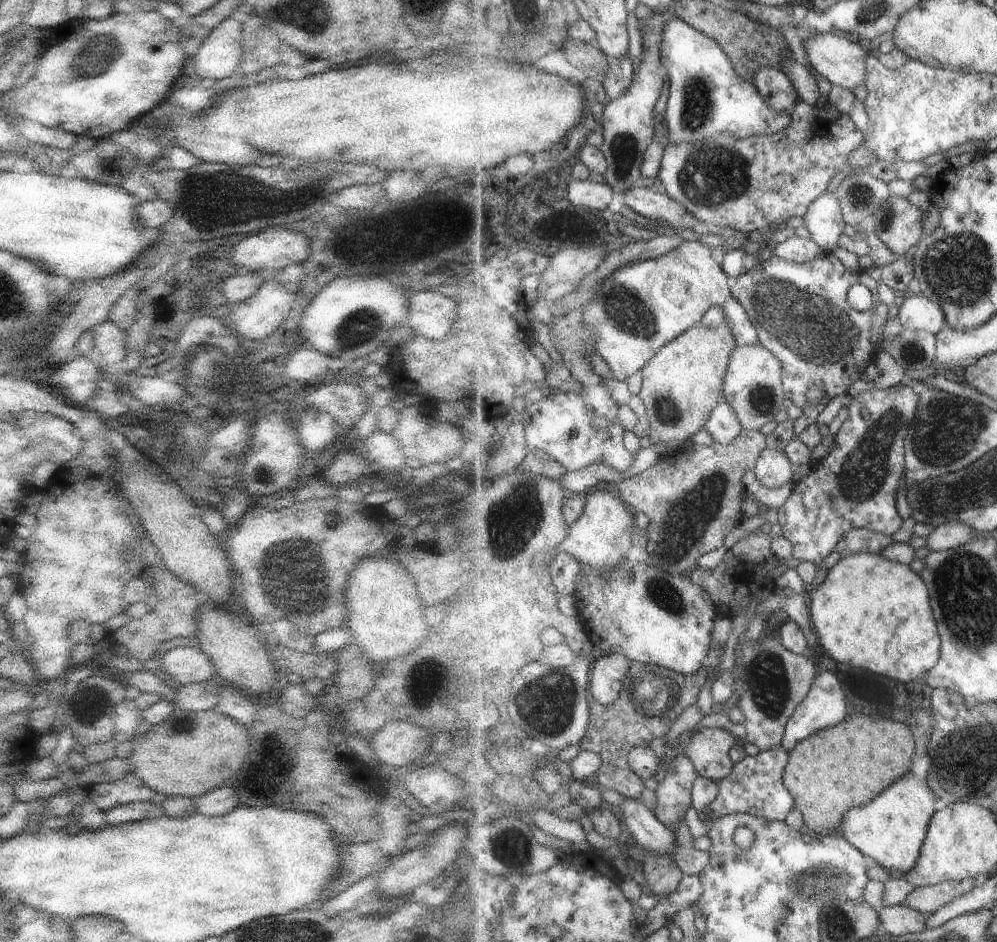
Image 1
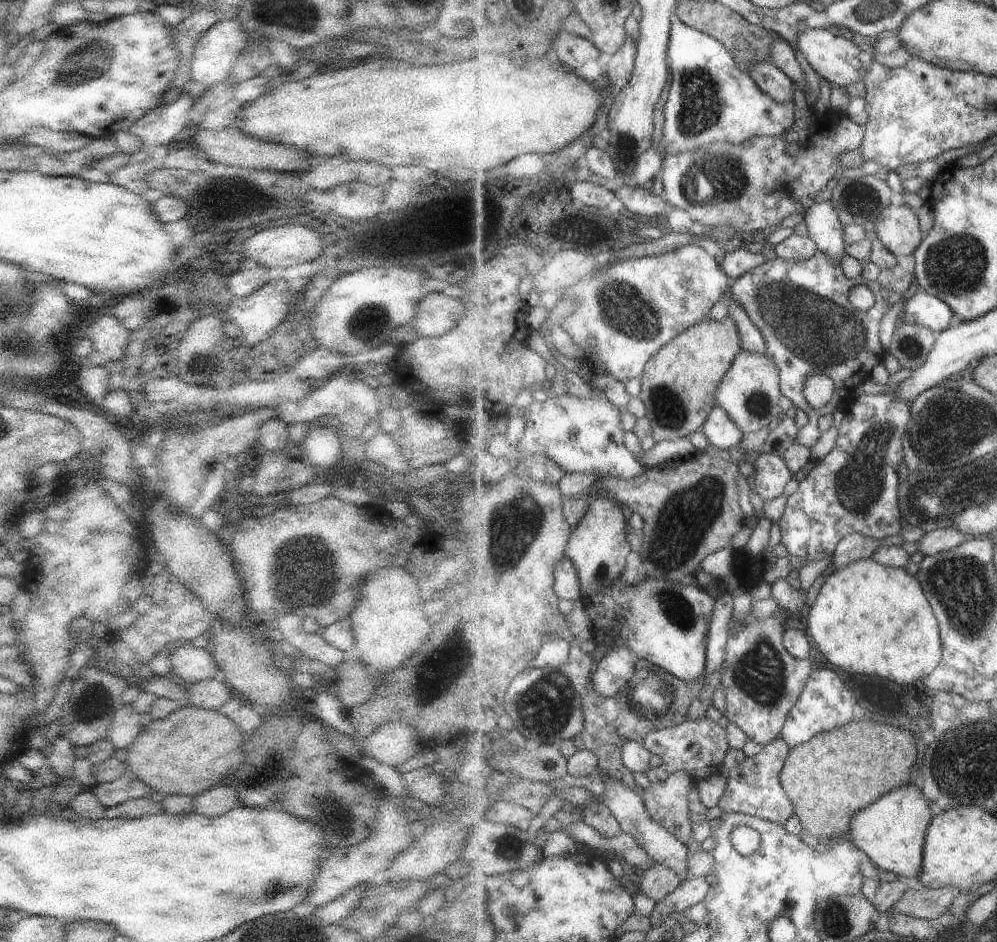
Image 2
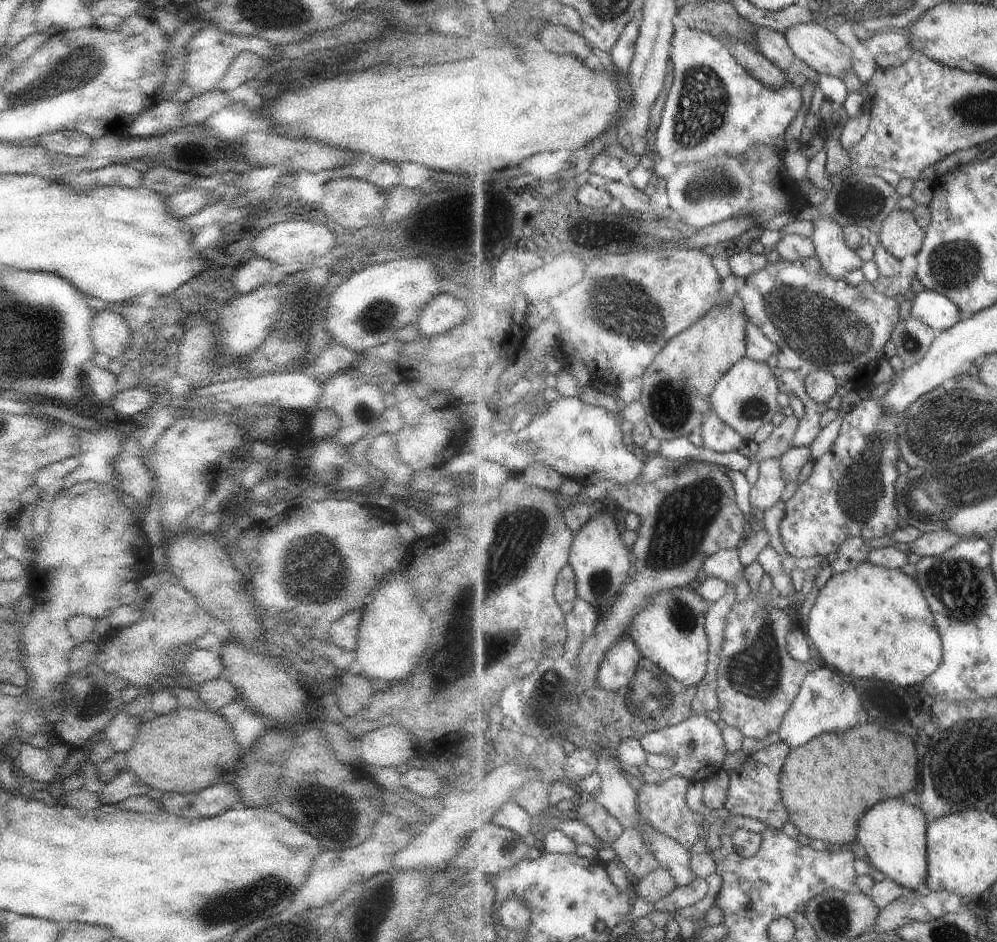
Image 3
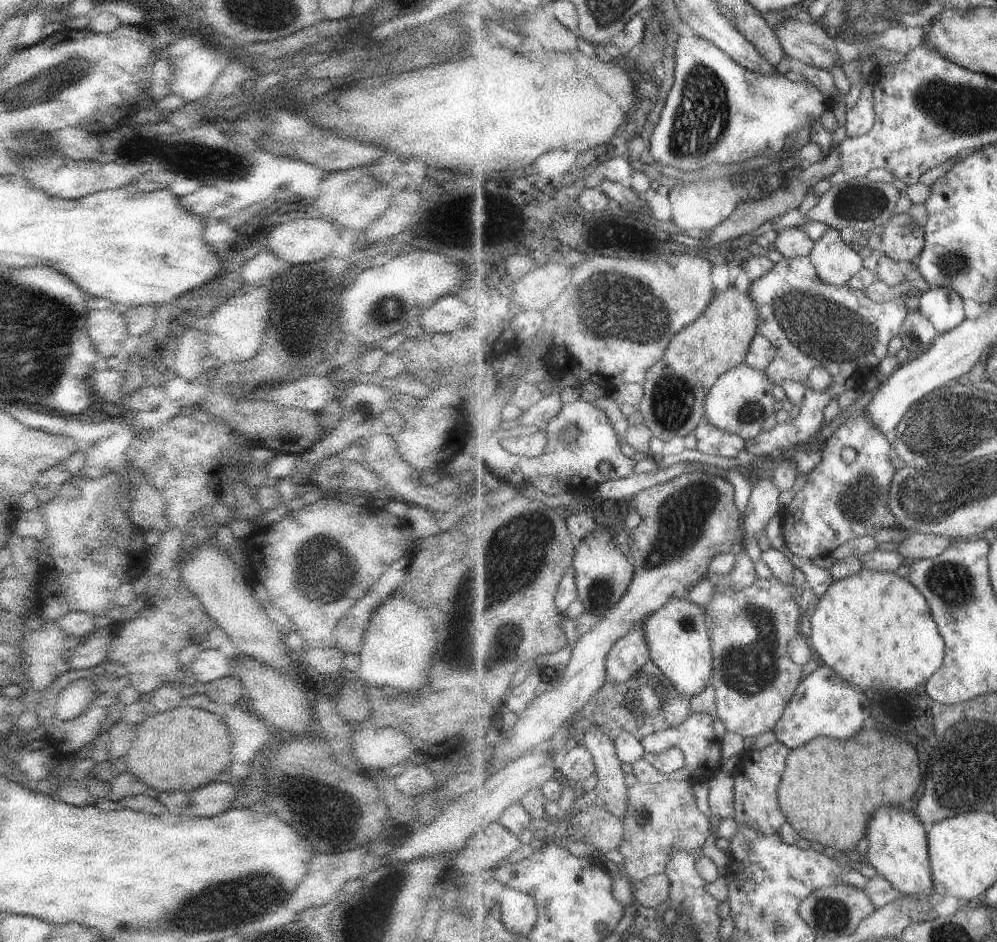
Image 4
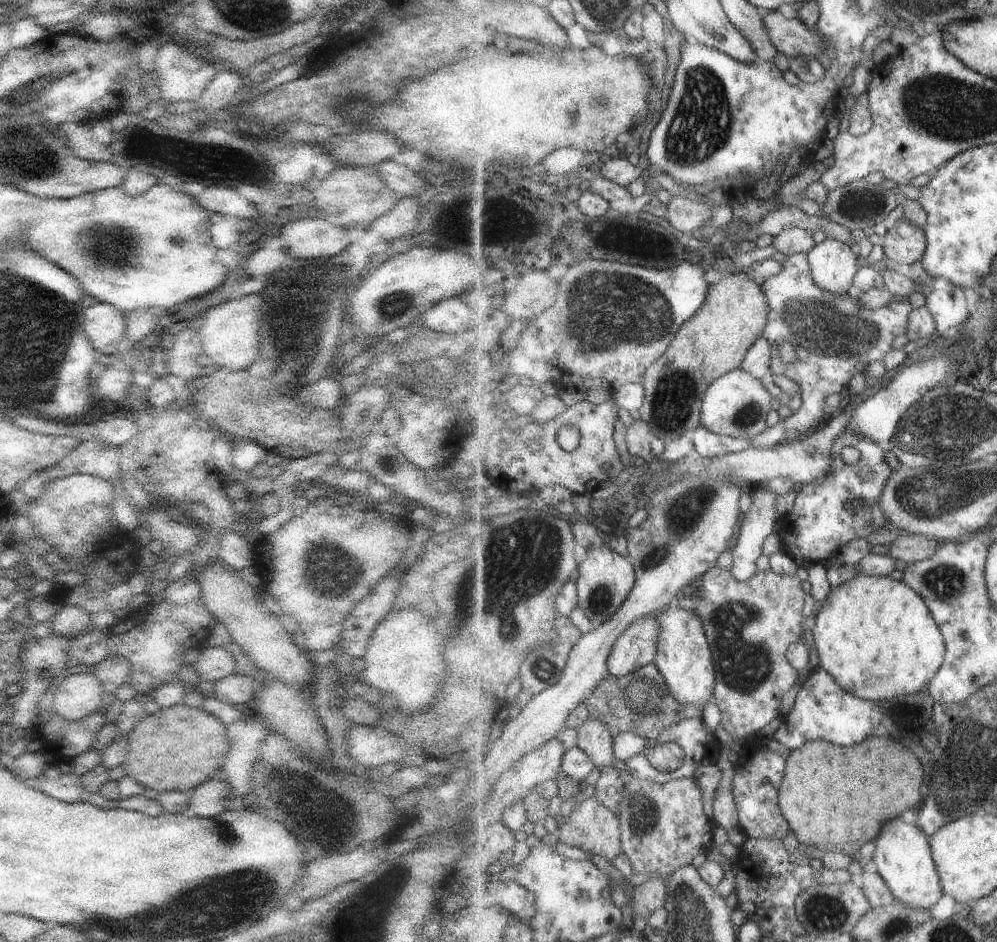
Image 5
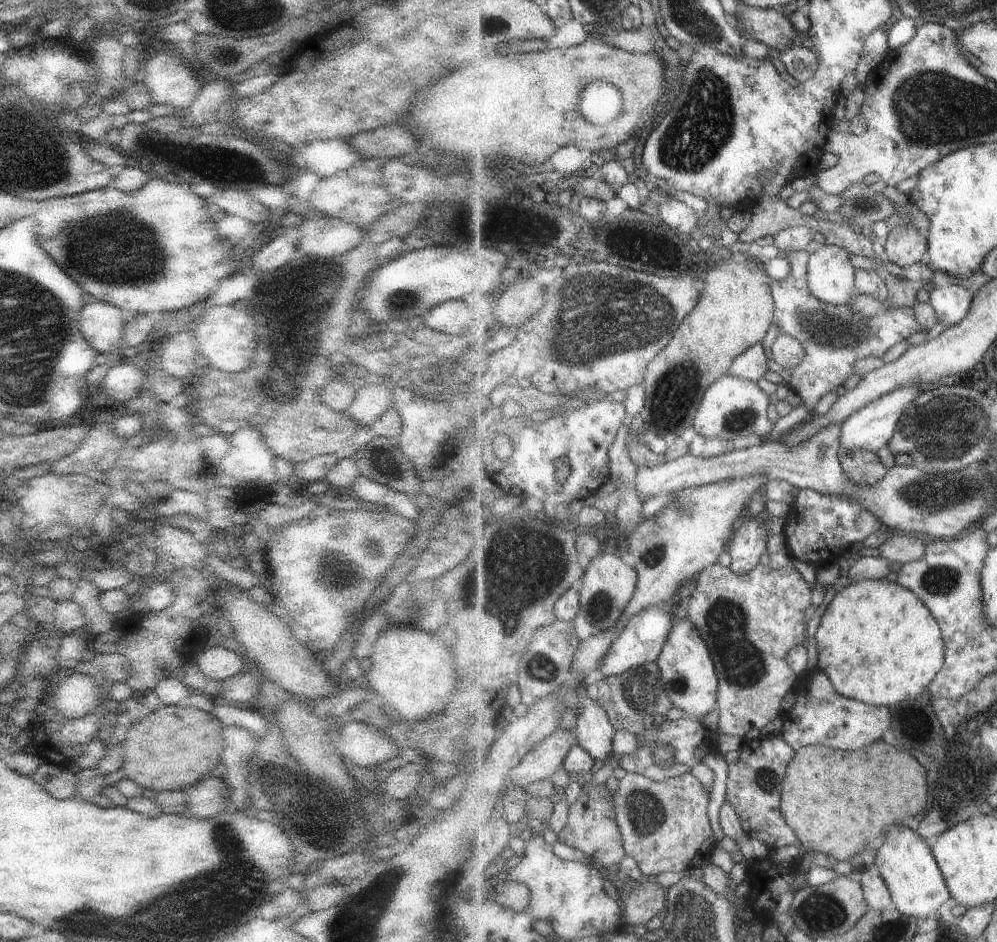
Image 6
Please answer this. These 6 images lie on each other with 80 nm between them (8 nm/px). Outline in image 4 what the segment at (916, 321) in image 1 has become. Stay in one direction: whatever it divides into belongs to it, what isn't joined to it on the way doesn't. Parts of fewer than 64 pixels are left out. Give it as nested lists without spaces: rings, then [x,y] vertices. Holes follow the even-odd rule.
[[[933,286],[919,296],[917,311],[927,317],[942,335],[966,320],[963,300],[958,292],[950,288]]]

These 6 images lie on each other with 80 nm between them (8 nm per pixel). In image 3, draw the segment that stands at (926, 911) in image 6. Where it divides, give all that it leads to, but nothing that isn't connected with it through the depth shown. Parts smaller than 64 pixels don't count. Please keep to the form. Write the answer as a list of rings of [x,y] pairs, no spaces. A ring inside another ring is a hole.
[[[893,798],[887,802],[879,802],[871,814],[863,816],[863,822],[859,826],[859,842],[865,846],[866,861],[880,870],[887,878],[893,879],[900,885],[909,887],[910,890],[925,886],[928,871],[928,848],[926,834],[931,822],[928,820],[926,812],[913,804],[907,804],[905,798]]]

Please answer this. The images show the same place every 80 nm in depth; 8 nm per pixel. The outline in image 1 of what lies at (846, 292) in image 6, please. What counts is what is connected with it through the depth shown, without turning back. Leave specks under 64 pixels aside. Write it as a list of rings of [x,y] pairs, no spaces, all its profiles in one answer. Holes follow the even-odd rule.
[[[823,192],[803,216],[811,239],[825,251],[833,251],[839,246],[839,238],[845,230],[846,220],[839,197],[835,192]]]

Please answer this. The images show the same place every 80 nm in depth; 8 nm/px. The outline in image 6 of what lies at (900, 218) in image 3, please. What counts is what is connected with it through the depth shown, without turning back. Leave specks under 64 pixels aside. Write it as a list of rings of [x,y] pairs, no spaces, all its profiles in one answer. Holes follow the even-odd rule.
[[[911,223],[907,225],[897,224],[883,242],[883,261],[893,262],[906,268],[917,262],[924,262],[925,254],[930,249],[928,238],[925,238]]]

